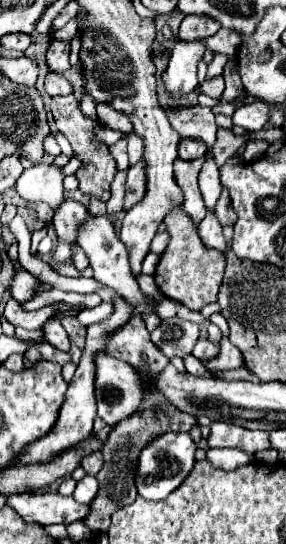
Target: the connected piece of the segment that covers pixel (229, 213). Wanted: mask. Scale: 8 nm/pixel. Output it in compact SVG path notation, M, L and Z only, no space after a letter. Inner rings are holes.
M222 185L221 187L222 193L216 205L215 215L223 227L231 226L235 224L237 214L230 205L229 192L227 188Z

